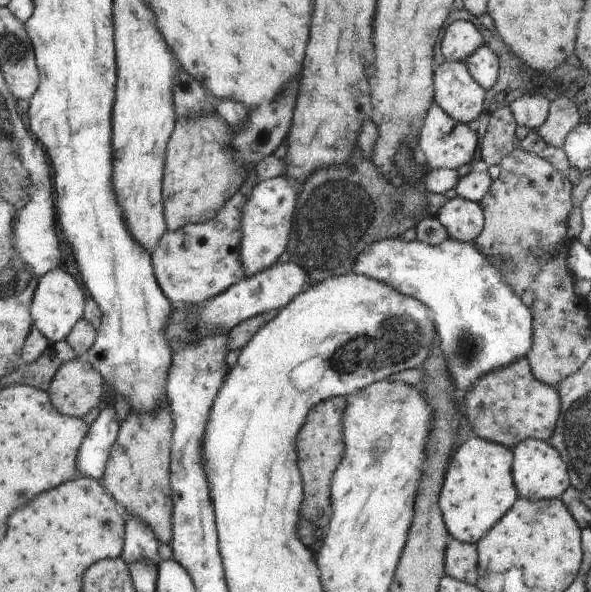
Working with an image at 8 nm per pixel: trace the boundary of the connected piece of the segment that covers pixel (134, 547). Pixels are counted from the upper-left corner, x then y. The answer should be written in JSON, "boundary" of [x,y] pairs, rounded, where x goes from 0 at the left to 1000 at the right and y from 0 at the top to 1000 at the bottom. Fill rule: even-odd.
{"boundary":[[[213,872],[213,878],[217,882],[217,899],[213,900],[212,934],[208,936],[208,941],[217,951],[232,946],[249,946],[261,948],[267,953],[264,938],[267,936],[269,916],[262,907],[261,897],[228,872]]]}

